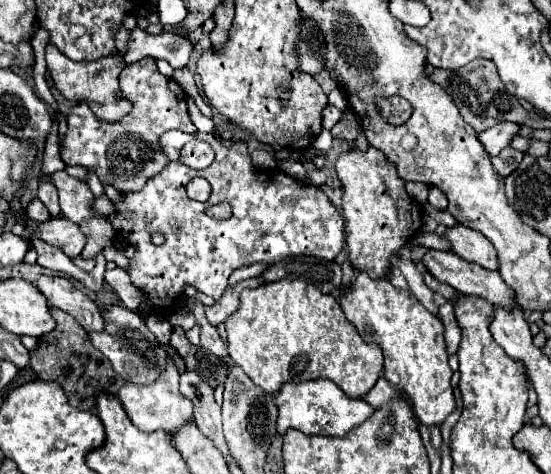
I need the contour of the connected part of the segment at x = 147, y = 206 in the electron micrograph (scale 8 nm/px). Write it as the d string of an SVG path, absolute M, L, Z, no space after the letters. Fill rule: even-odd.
M166 131L164 135L160 135L160 149L164 149L164 155L168 155L168 163L166 167L154 175L152 179L148 179L148 183L140 189L140 191L132 191L132 193L120 193L122 199L114 203L114 215L108 215L106 219L112 223L114 231L120 233L122 241L130 247L136 249L134 257L130 259L130 267L128 267L128 275L132 279L132 283L144 291L154 307L156 313L166 309L174 309L174 301L178 297L184 295L186 287L196 287L200 293L206 293L214 299L218 299L222 295L222 291L226 289L228 277L234 269L244 267L244 265L252 265L252 263L276 263L282 261L286 257L294 257L294 255L312 255L318 259L328 259L334 261L336 255L342 251L344 247L344 219L342 215L334 209L334 205L330 203L330 199L326 197L326 193L320 187L314 185L304 185L302 181L296 181L294 177L286 175L284 171L260 171L252 165L250 155L248 155L248 145L246 141L236 141L232 147L224 147L214 133L182 133L182 131ZM188 139L202 139L206 143L210 143L216 151L216 159L212 161L210 167L196 171L186 167L180 161L180 149ZM194 177L204 177L210 187L212 193L208 197L208 201L200 203L200 201L192 201L186 195L186 183ZM228 201L232 205L232 217L226 221L216 221L212 217L208 217L204 211L216 203ZM152 233L164 233L166 241L156 247L150 241Z

